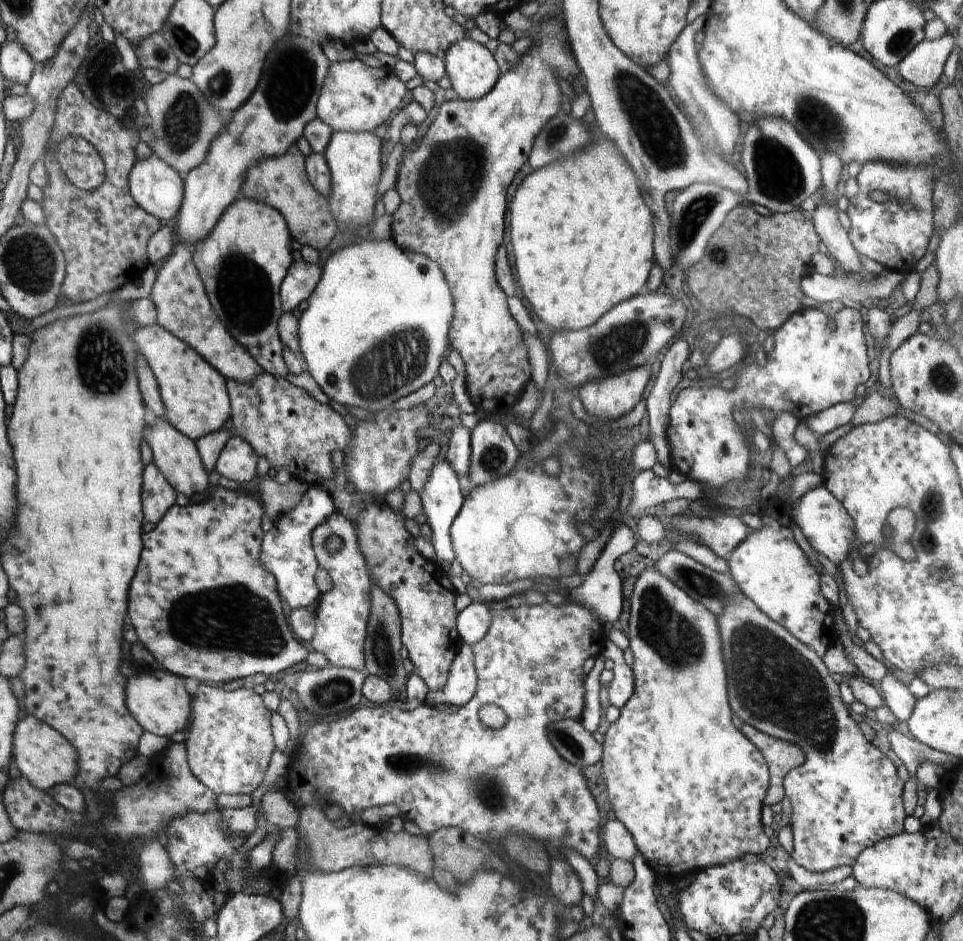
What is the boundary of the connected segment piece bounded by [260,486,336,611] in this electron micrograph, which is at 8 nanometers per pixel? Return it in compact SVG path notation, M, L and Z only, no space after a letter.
M309 486L300 502L292 510L280 514L272 528L263 535L260 551L262 566L274 575L278 592L292 611L310 606L321 594L315 582L319 564L313 551L311 534L314 527L324 522L334 511L336 508L331 495L318 487Z

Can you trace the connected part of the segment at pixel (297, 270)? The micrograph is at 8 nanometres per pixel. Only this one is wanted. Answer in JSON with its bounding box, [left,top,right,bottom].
[280,260,322,312]

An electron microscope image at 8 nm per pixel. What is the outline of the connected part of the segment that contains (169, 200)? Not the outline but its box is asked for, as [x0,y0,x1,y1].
[129,155,185,221]

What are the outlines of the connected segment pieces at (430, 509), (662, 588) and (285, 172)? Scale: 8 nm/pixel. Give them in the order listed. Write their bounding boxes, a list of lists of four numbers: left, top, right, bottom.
[[419,460,466,566],[601,566,770,884],[240,142,337,251]]

